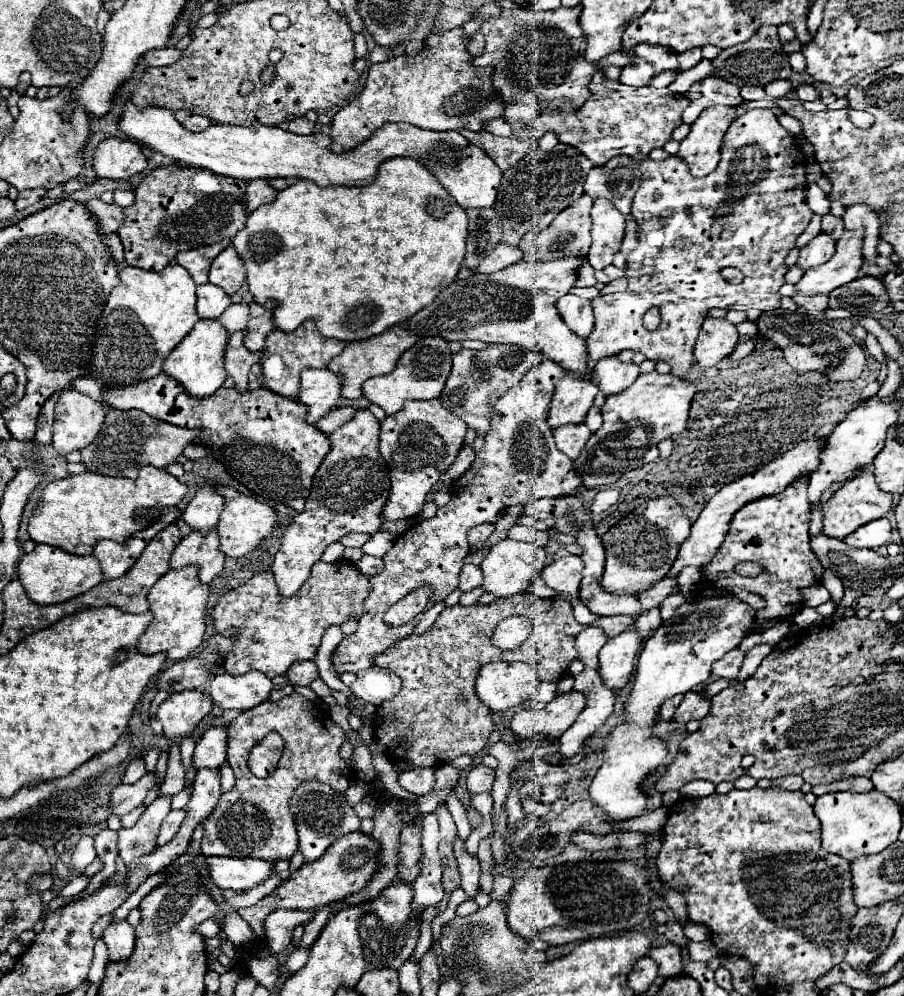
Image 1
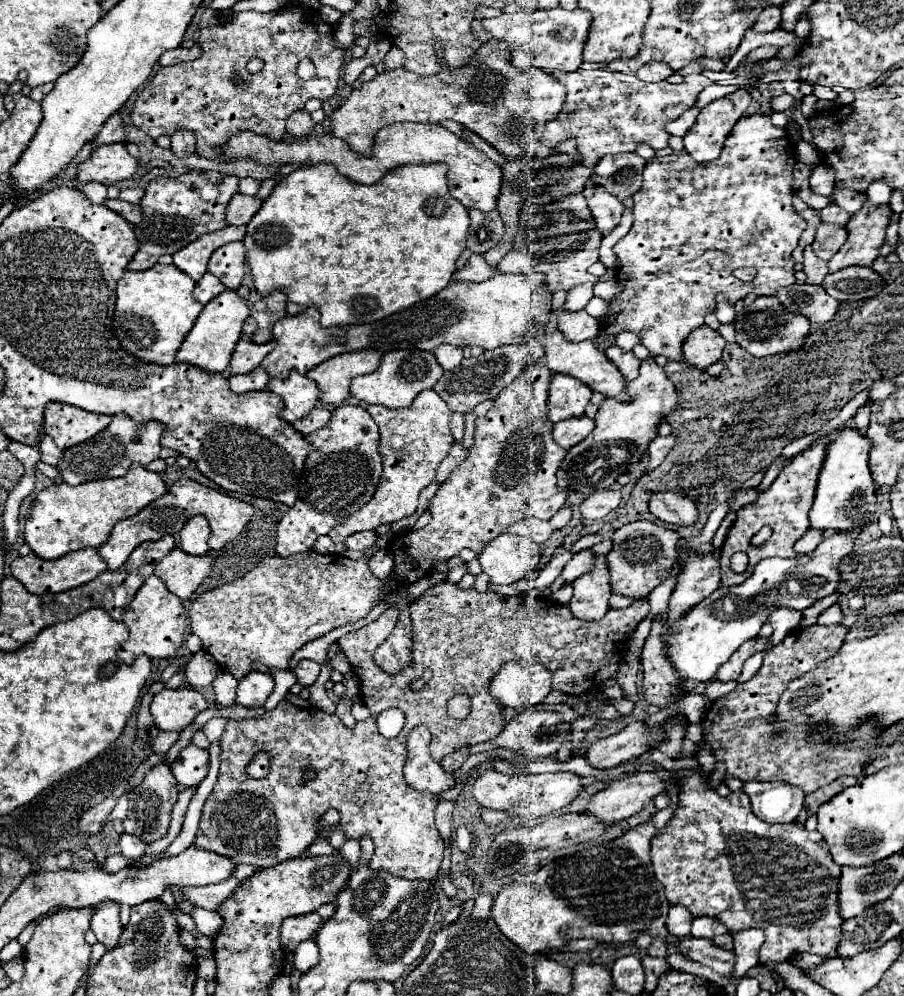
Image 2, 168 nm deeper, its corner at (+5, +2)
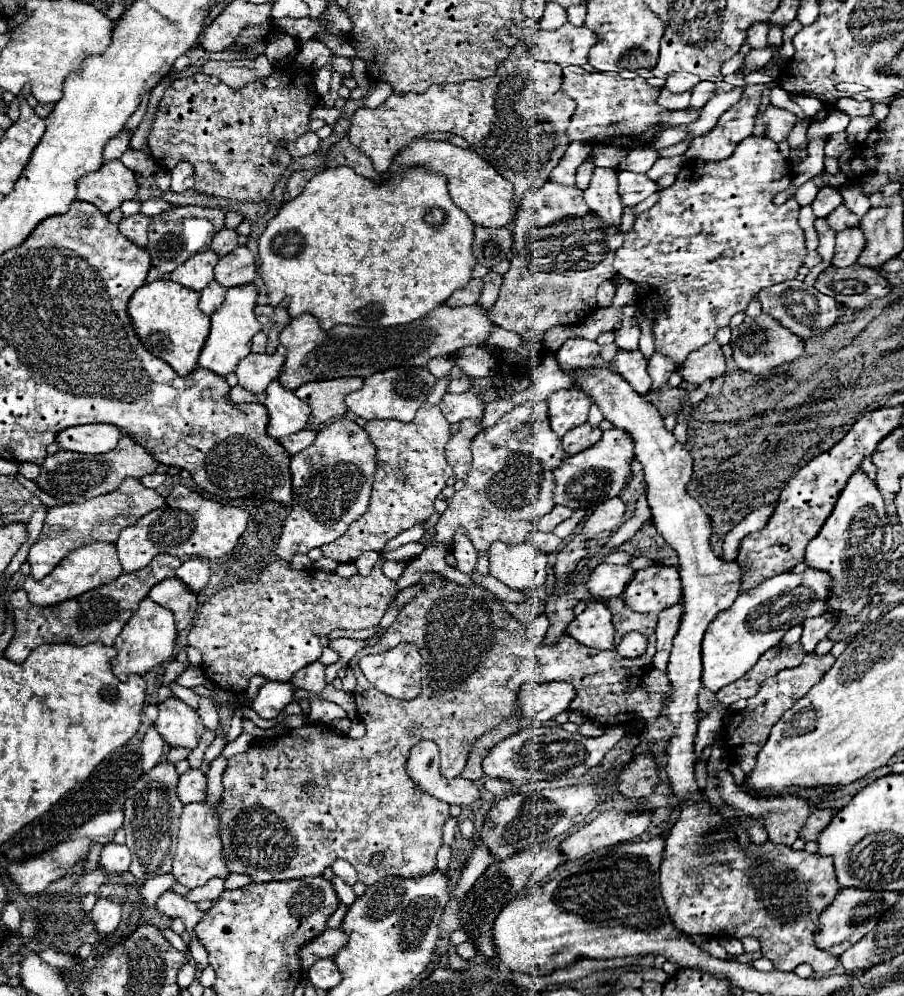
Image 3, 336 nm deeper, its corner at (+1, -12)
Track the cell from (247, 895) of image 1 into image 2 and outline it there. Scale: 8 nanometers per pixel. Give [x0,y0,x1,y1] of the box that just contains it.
[181,878,241,910]

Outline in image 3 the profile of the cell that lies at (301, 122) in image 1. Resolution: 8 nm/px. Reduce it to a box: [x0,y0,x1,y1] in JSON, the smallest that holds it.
[287,130,319,156]

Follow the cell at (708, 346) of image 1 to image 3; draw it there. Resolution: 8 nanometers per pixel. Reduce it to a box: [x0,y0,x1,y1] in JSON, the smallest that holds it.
[679,340,725,384]

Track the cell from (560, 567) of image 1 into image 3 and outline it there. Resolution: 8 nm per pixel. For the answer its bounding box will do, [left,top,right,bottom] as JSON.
[585,564,635,598]

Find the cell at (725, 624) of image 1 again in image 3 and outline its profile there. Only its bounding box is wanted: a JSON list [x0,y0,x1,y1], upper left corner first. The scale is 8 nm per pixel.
[703,568,833,692]

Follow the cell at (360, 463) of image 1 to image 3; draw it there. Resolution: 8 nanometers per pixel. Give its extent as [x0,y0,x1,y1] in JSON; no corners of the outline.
[275,418,377,562]

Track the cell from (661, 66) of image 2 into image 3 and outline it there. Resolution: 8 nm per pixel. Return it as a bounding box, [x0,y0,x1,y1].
[663,72,699,92]

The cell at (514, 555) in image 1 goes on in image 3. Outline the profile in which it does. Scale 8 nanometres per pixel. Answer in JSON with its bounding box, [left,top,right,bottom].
[489,542,547,590]

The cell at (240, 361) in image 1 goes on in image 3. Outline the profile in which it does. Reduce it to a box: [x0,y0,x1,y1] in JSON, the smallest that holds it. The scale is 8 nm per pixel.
[235,346,287,394]

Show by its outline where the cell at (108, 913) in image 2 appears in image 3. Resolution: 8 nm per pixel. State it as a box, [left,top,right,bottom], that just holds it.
[91,896,123,936]

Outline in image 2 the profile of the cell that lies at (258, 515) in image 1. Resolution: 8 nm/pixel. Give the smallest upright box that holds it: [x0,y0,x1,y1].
[97,478,253,570]

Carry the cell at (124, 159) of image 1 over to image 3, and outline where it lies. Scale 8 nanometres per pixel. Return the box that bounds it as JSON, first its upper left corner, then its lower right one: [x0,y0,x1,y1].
[77,160,139,214]

